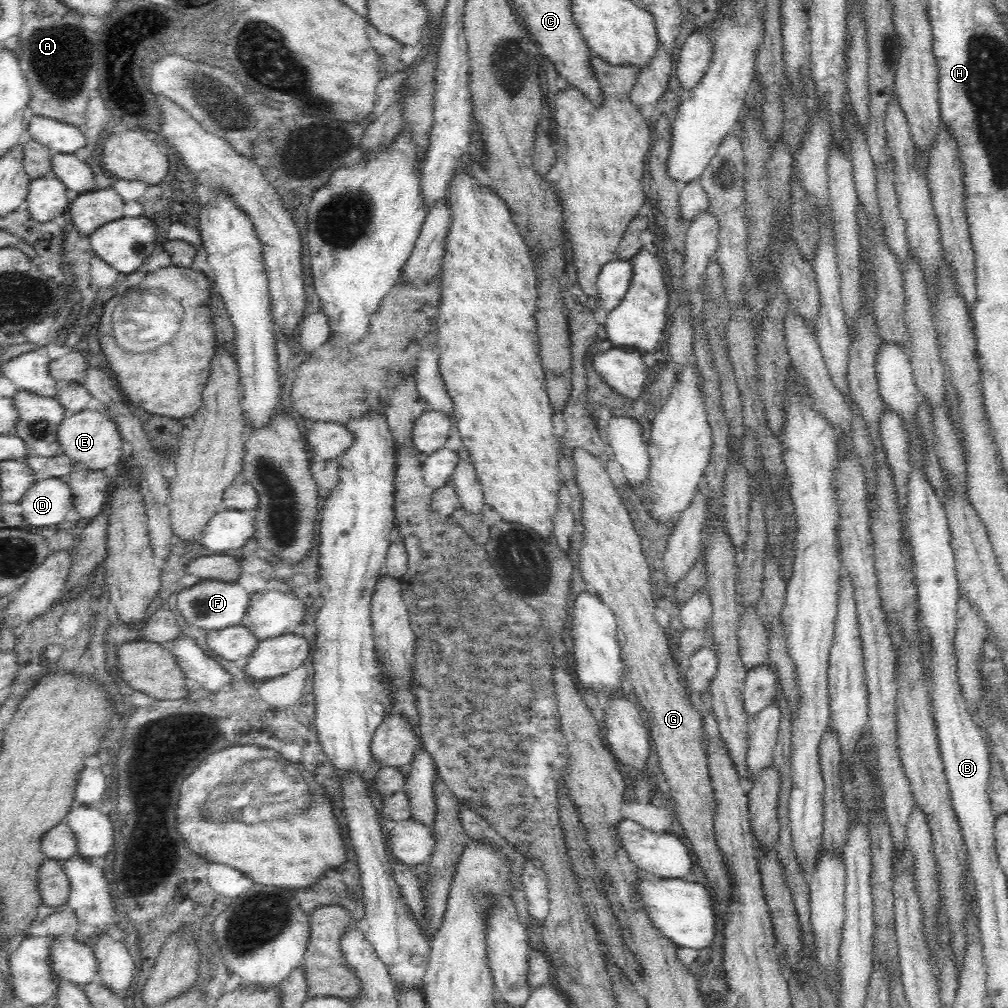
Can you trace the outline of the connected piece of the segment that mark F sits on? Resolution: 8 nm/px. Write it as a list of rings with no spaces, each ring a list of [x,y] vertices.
[[[224,580],[200,581],[190,587],[182,588],[176,592],[176,608],[184,617],[184,621],[192,626],[207,631],[220,630],[232,625],[242,625],[242,619],[246,614],[251,594],[236,581]]]

